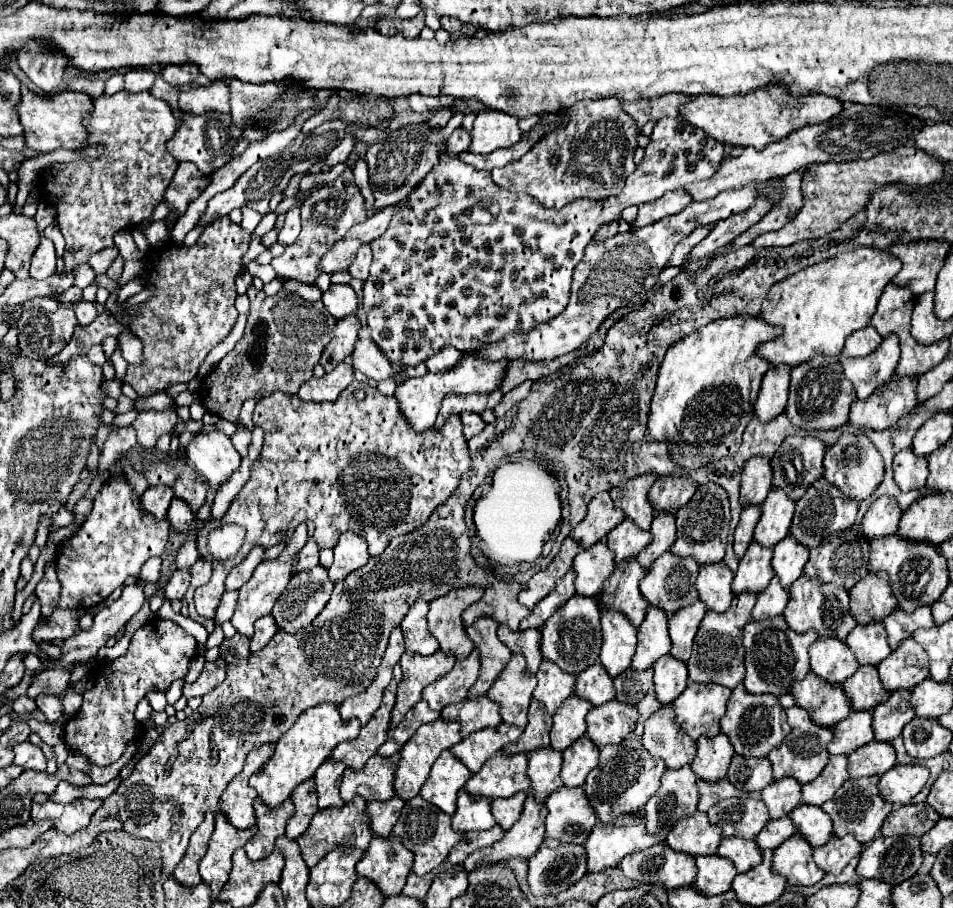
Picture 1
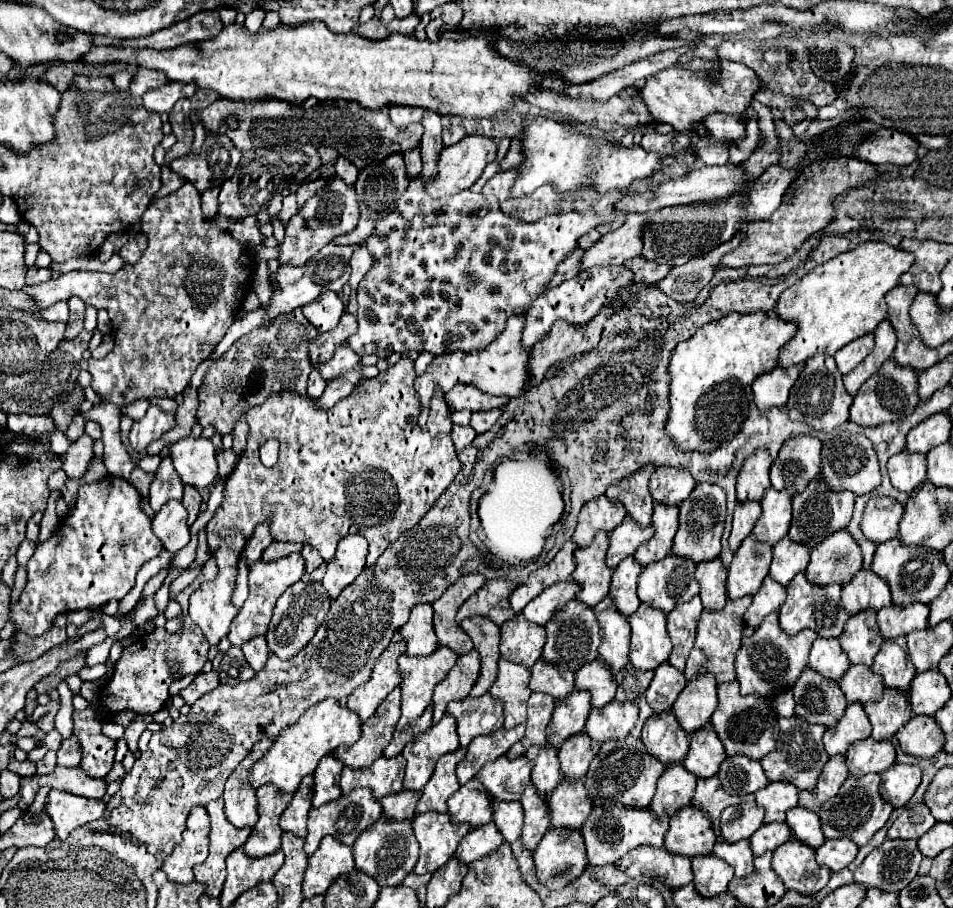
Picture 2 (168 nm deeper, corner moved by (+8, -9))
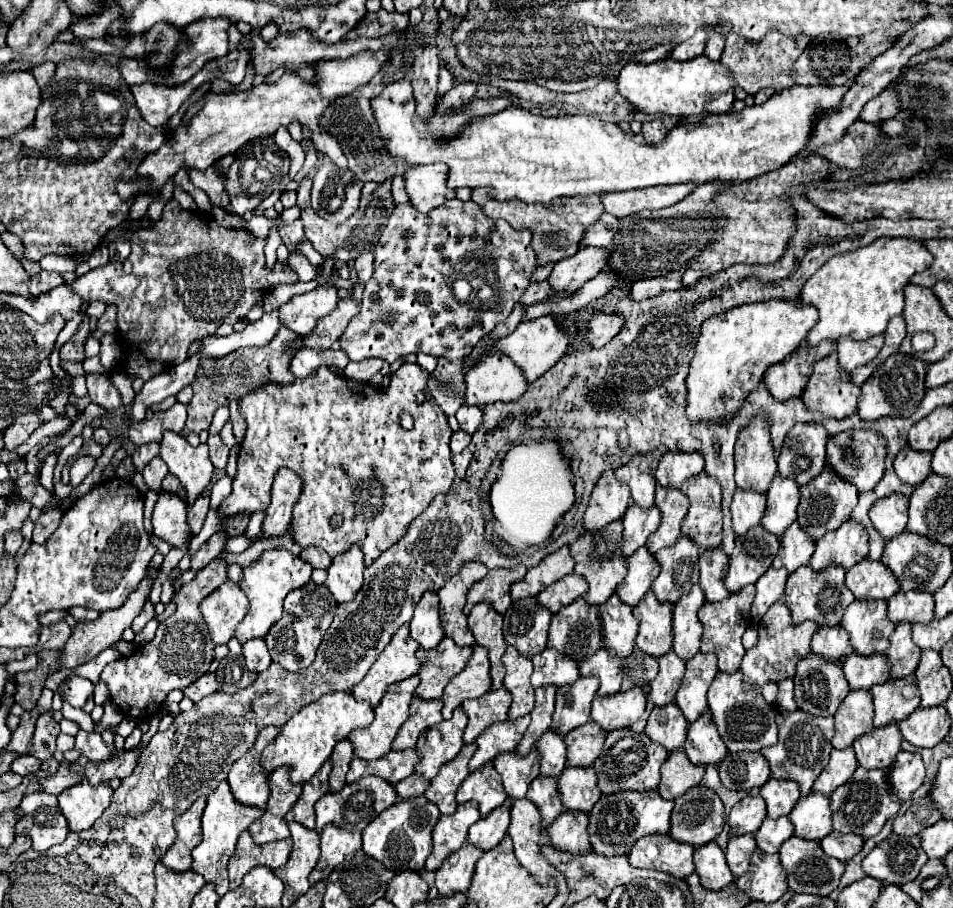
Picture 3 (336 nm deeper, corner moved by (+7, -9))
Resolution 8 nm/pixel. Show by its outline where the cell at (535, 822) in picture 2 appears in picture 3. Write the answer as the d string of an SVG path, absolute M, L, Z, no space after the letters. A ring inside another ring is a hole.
M536 777L530 783L526 799L530 799L534 805L538 805L542 829L550 827L554 823L554 819L564 811L562 803L556 795L556 779L550 779L550 777Z

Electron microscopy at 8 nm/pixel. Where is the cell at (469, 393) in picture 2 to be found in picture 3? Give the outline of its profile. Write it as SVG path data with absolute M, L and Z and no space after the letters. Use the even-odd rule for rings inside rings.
M490 355L466 373L466 405L516 401L526 391L522 371L504 355Z

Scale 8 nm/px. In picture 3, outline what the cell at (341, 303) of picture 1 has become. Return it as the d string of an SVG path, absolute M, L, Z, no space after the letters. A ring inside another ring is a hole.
M318 287L304 295L294 295L286 305L280 307L282 325L294 329L298 335L308 335L314 331L314 325L332 313L338 305L338 295L334 287Z

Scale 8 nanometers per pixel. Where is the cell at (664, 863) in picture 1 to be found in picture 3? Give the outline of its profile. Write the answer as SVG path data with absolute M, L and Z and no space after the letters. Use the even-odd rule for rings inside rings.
M652 835L636 841L628 859L632 867L638 869L656 869L672 877L686 879L694 873L692 847L680 841L674 841L668 835Z

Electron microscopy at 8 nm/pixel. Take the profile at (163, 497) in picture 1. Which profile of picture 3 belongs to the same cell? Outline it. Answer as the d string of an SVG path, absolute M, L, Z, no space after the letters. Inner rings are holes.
M166 475L164 477L164 481L162 481L162 491L168 491L168 493L176 493L182 501L186 501L186 491L182 489L182 485L180 485L180 481L174 477L174 475Z

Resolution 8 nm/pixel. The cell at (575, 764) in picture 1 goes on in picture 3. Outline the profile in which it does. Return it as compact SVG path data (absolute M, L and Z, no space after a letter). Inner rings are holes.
M594 721L570 731L564 737L568 749L568 765L570 767L590 767L594 759L600 755L606 739L606 731L600 729Z

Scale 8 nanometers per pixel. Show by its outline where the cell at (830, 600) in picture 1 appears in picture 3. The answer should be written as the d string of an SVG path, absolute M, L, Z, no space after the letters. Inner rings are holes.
M800 567L788 577L784 601L792 613L792 623L816 621L820 627L834 627L842 621L842 613L854 601L854 595L844 585L842 567L828 567L818 573L812 571L810 567Z

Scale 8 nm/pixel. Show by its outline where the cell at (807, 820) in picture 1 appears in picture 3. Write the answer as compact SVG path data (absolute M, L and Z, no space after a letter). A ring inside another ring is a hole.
M810 793L802 797L798 805L790 811L790 821L794 823L794 833L802 839L820 841L832 831L832 813L830 813L830 799L822 793Z

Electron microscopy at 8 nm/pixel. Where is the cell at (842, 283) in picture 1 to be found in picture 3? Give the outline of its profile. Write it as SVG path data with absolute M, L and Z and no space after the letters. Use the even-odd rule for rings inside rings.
M880 237L862 249L838 253L838 257L826 261L826 265L806 281L798 297L802 305L816 307L820 315L806 337L806 345L814 347L820 341L836 343L840 337L860 341L884 333L888 321L904 309L904 285L930 263L932 253L926 251L924 243L906 237Z

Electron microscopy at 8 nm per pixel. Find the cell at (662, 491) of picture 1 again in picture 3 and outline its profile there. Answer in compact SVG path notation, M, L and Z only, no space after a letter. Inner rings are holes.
M664 453L656 469L656 483L664 489L682 489L690 477L704 471L700 453Z

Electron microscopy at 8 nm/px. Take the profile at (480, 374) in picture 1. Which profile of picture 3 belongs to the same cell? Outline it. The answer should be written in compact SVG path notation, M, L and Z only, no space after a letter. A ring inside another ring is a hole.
M544 315L544 317L538 317L538 319L530 319L530 321L520 321L518 327L510 335L506 335L506 337L502 337L502 341L498 341L498 345L482 345L482 349L476 347L472 351L472 355L464 357L464 365L468 365L472 369L486 355L490 355L490 353L502 353L502 355L510 357L522 369L522 373L526 377L526 383L532 385L538 377L542 377L562 357L562 353L566 351L566 347L568 347L568 335L566 335L566 331L558 329L558 325L554 323L552 315Z

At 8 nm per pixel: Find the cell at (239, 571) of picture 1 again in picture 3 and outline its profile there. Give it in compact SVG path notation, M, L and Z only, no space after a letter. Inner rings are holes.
M280 469L274 475L272 503L266 509L266 517L262 523L262 539L286 533L292 519L292 507L300 495L300 489L302 489L302 479L298 477L298 473L290 469Z

